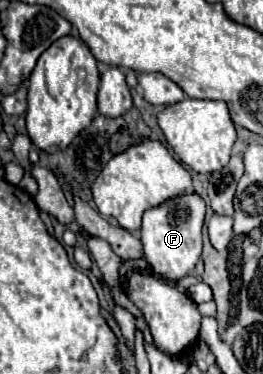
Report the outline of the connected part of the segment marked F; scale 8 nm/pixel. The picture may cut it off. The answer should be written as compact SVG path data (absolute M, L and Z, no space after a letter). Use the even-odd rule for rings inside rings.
M199 193L181 195L143 213L141 243L145 247L145 259L155 273L175 281L195 269L201 257L201 227L205 217L205 201Z

